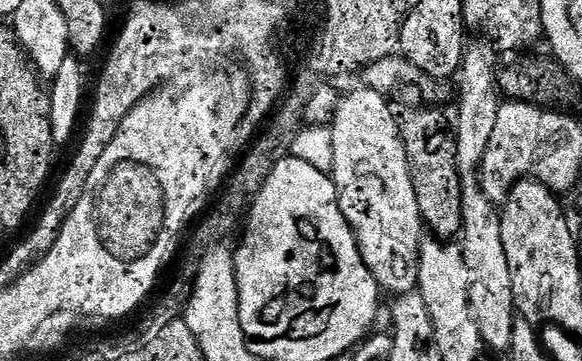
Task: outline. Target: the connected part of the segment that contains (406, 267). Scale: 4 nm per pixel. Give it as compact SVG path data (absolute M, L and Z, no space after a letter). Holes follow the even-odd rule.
M359 87L359 92L354 92L350 97L343 99L334 111L334 120L370 120L371 136L365 136L362 132L334 132L334 149L336 150L336 162L332 179L338 191L338 205L344 214L344 218L354 231L354 237L358 239L358 249L362 255L362 261L368 266L372 278L377 282L383 293L391 292L391 297L397 298L415 291L418 286L418 261L422 259L422 242L424 239L424 225L420 206L416 202L416 190L412 186L412 178L408 170L408 158L406 147L401 135L393 134L386 129L386 120L393 121L396 112L390 109L391 101L381 96L375 90ZM366 196L374 196L374 202L368 202L366 208Z

